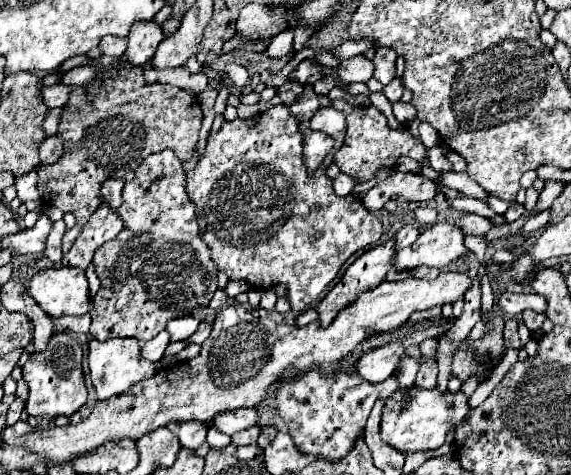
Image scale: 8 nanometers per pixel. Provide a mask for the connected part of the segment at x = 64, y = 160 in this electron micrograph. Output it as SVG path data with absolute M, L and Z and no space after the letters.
M121 61L109 65L105 71L99 71L95 79L85 85L73 85L67 103L61 107L61 121L57 129L57 137L63 141L63 155L59 161L51 165L41 165L37 189L45 205L59 207L61 211L71 211L77 217L73 229L67 230L63 236L63 253L69 253L73 241L89 221L91 213L101 205L101 183L113 177L125 177L127 171L135 171L145 157L151 153L159 153L163 149L171 149L179 161L189 161L193 149L197 145L199 127L201 127L201 107L195 95L187 91L163 85L163 83L145 83L143 67L129 67L129 63Z

